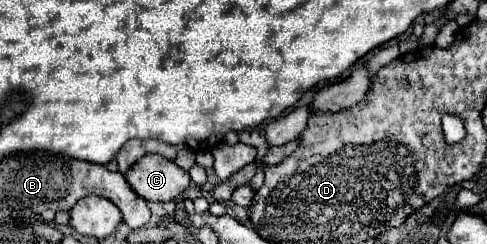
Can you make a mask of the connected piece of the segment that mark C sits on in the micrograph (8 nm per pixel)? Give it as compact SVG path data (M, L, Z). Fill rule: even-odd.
M143 155L127 173L129 187L145 201L165 203L177 199L189 185L189 173L161 155Z

